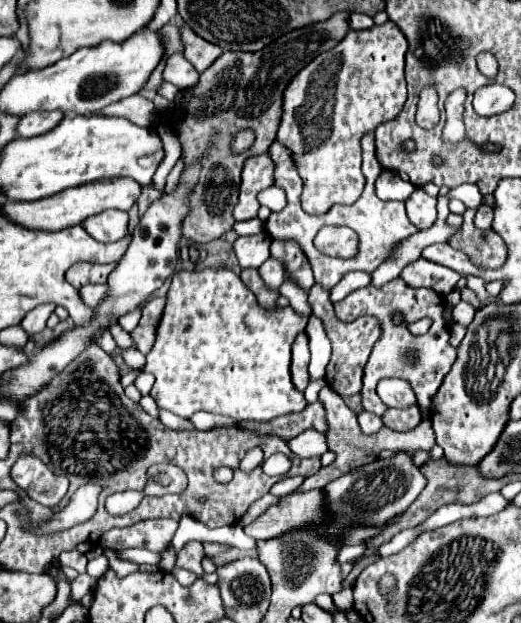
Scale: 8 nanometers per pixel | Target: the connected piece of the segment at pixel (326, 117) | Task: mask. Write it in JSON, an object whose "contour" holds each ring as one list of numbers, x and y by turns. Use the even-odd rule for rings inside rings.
{"contour":[[394,22,374,26,370,30,350,30,346,38,332,50,316,56,300,74,288,82,284,90,282,122,276,140,292,152,294,164,300,166,298,174,304,181,301,205,304,212,320,215,328,212,334,204,352,204,364,190,364,174,360,170,360,140,366,132,378,124,396,118,406,102,406,80,404,80,404,54,408,40]]}

